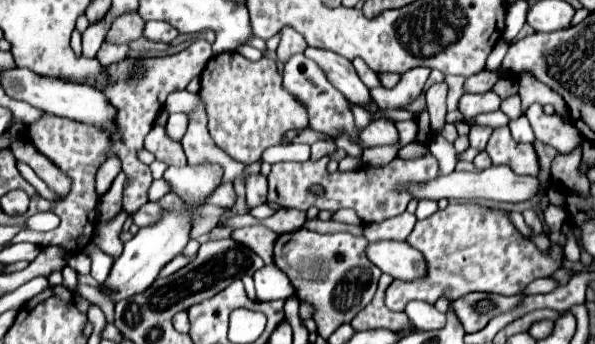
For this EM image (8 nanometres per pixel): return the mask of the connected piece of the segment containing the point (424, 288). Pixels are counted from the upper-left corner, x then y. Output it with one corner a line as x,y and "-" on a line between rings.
449,204
445,210
415,224
407,242
423,252
429,274
423,280
403,282
393,280
385,294
385,306
403,312
409,300
435,302
441,294
457,300
467,292
495,292
495,294
521,294
527,284
537,278
551,276
563,266
563,246
551,242
547,254
527,240
501,210
489,210
477,204

